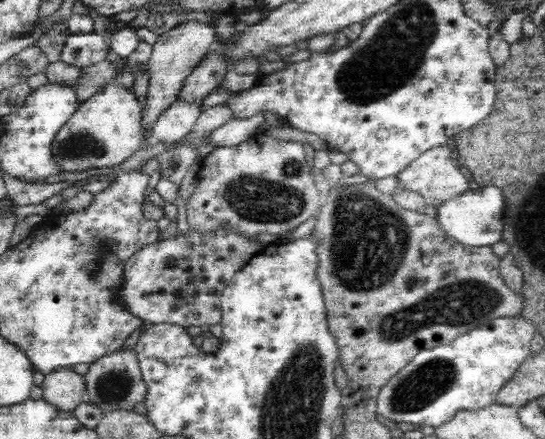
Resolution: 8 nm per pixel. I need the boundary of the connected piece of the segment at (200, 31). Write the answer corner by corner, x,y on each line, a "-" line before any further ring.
200,21
181,23
158,36
153,45
152,55
147,62
150,83
147,92
147,104
142,109
142,132
143,129
152,130
159,114
173,104
186,76
201,62
200,58
209,52
214,41
215,29

